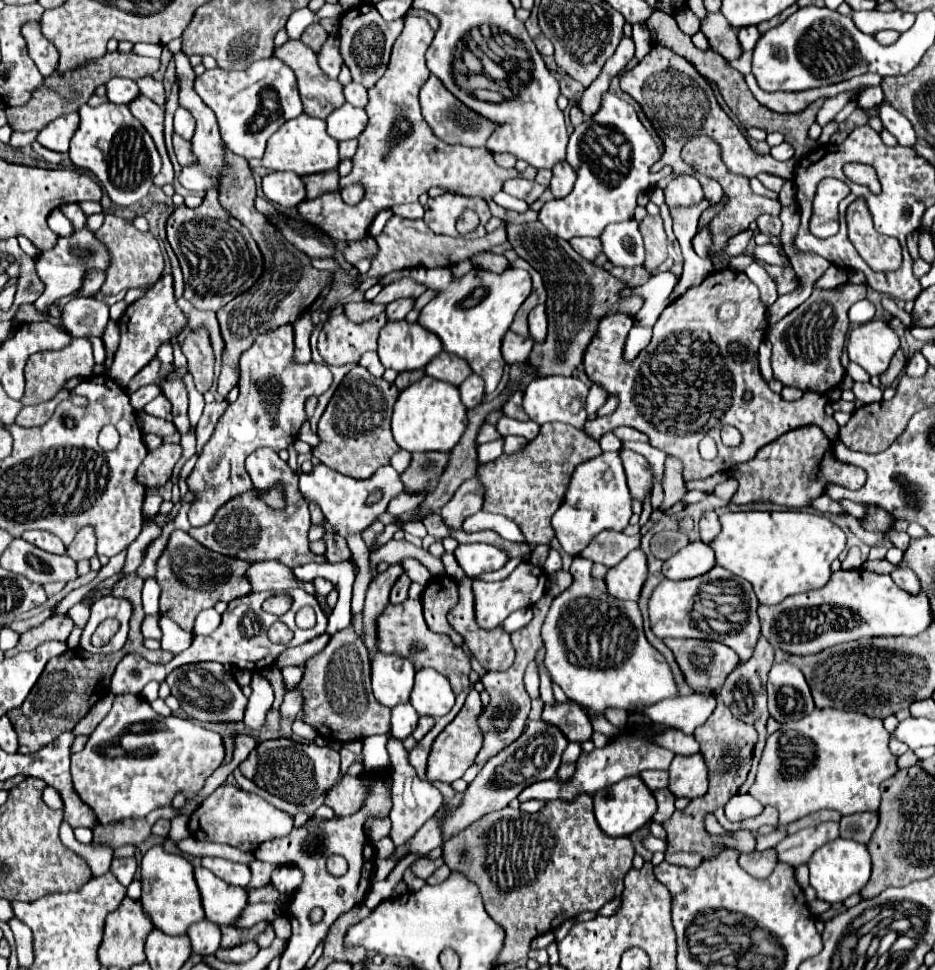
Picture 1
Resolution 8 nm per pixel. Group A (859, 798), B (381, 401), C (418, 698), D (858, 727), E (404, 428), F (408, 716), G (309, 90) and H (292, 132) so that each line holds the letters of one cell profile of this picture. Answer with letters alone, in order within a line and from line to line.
A D
B
C
E
F
G
H

